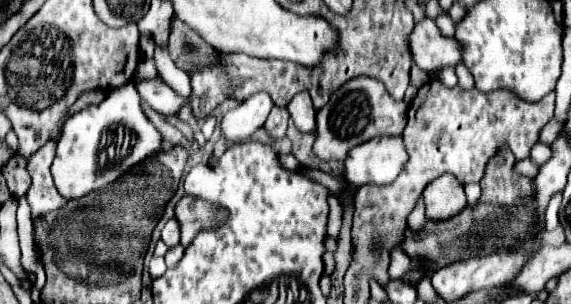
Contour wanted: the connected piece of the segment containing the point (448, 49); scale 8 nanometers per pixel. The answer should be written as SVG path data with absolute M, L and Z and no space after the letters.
M429 17L413 27L409 35L409 53L413 63L425 73L457 65L461 61L461 47L457 41L441 37L435 21Z

